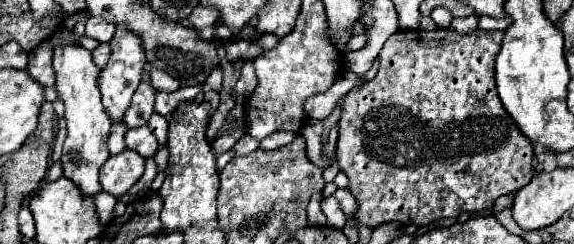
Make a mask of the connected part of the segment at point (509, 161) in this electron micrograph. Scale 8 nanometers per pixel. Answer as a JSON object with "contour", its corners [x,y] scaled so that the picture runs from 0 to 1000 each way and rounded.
{"contour":[[[760,115],[753,131],[742,123],[693,123],[679,148],[679,164],[669,180],[666,213],[659,221],[662,270],[659,295],[648,328],[617,352],[603,402],[596,410],[596,475],[589,500],[592,557],[585,590],[585,639],[589,639],[589,680],[592,697],[606,721],[610,754],[606,779],[620,811],[624,852],[617,877],[617,902],[627,926],[655,934],[672,910],[700,910],[707,926],[728,926],[739,934],[753,910],[763,910],[770,893],[794,893],[805,869],[840,869],[857,852],[861,820],[868,803],[902,787],[909,762],[916,762],[927,730],[927,582],[906,541],[899,500],[889,484],[882,443],[875,434],[868,377],[864,377],[864,336],[861,336],[861,246],[871,205],[878,131],[875,123],[826,123],[819,139],[798,139],[794,123],[784,115]]]}

